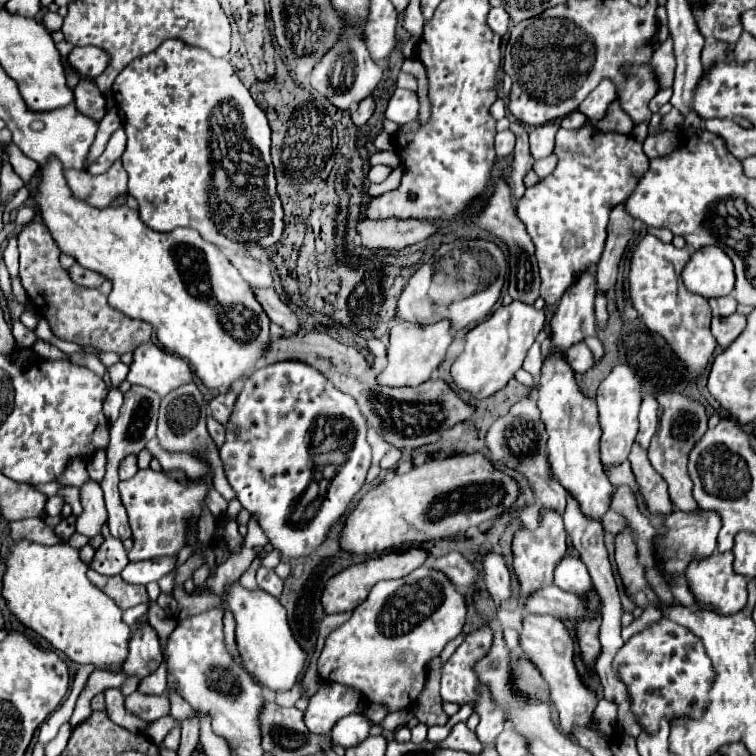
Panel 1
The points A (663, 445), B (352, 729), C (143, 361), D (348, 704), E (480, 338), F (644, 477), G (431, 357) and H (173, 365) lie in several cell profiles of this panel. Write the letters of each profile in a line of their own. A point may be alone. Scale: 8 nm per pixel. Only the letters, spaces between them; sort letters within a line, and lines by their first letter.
A
B
C H
D
E
F
G

